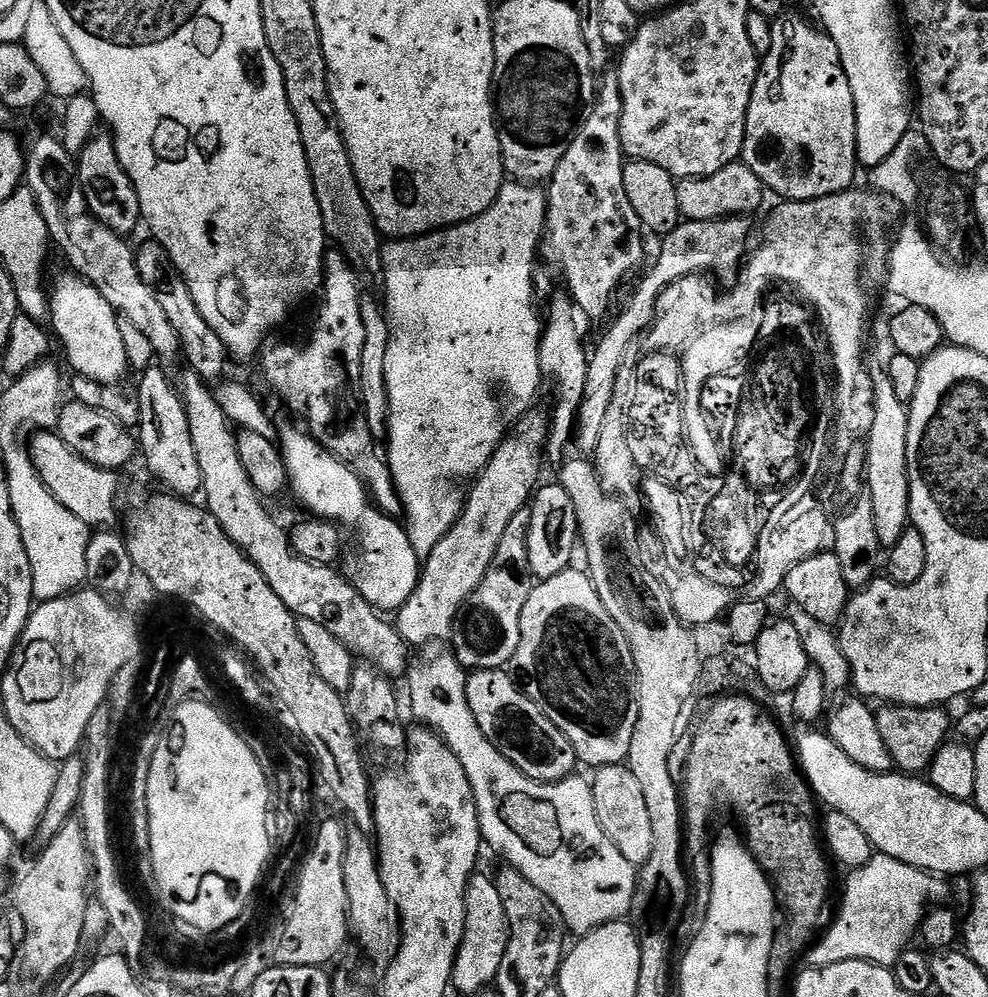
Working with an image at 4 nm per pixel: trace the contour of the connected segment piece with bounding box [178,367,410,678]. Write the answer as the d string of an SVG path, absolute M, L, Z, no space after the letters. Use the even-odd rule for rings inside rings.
M185 367L183 371L180 380L178 378L178 391L184 399L186 418L190 422L190 438L194 440L194 454L198 454L198 467L202 469L204 483L202 496L208 499L206 501L208 511L214 514L214 518L218 518L224 533L242 549L249 560L254 562L254 566L262 570L266 582L270 582L270 590L274 590L274 594L278 594L278 598L286 602L293 616L300 620L322 622L326 630L330 630L330 634L334 634L334 638L338 638L338 642L342 642L342 646L346 646L346 650L352 652L353 657L371 664L389 678L403 677L410 663L410 645L401 638L395 623L391 619L383 620L380 617L383 615L377 608L370 606L370 602L366 602L366 598L358 594L358 590L350 583L348 577L337 571L335 567L304 560L298 553L292 551L292 541L286 528L284 532L283 526L268 513L268 508L264 505L267 503L262 499L254 482L250 482L250 478L246 475L246 466L242 466L242 458L238 458L234 425L226 418L222 406L218 406L215 391L193 368Z

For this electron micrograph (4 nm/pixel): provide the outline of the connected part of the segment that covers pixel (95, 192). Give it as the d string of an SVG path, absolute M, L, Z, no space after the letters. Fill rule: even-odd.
M104 134L96 137L93 135L87 146L79 152L76 168L79 172L82 194L85 195L94 219L104 223L123 238L130 237L136 227L141 227L138 190L134 190L134 182L130 182L130 174L126 174L122 162L118 162L116 142L111 135Z

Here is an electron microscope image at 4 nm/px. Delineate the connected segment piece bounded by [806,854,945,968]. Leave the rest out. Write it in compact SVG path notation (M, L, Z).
M879 854L873 855L864 868L851 869L847 876L848 885L844 888L840 913L832 929L807 949L807 963L813 968L825 968L847 960L865 960L892 968L901 952L909 947L911 940L908 939L917 935L929 911L928 903L943 898L945 881L931 872L898 862L898 858Z

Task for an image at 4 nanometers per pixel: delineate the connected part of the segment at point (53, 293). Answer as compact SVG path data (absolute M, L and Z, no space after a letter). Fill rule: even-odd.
M69 274L69 275L70 276L58 277L56 280L56 285L54 285L53 288L51 285L51 288L50 288L50 325L52 324L52 328L53 328L53 329L51 328L51 331L54 333L54 336L55 336L54 331L56 331L56 336L58 339L60 339L61 346L64 347L64 356L66 359L68 359L69 366L73 368L71 371L73 373L75 373L75 375L85 376L86 378L94 378L94 382L102 382L103 384L119 384L119 383L121 383L121 381L123 381L125 379L124 375L126 375L127 372L130 372L130 365L129 365L128 356L127 356L128 347L125 344L125 338L122 336L122 334L120 333L120 330L119 330L119 322L121 320L121 317L116 315L116 311L114 309L112 309L112 307L110 306L110 302L106 302L106 298L102 298L102 294L98 294L98 290L96 289L96 287L94 285L91 284L91 282L89 282L86 279L81 278L79 275L76 275L76 274Z

